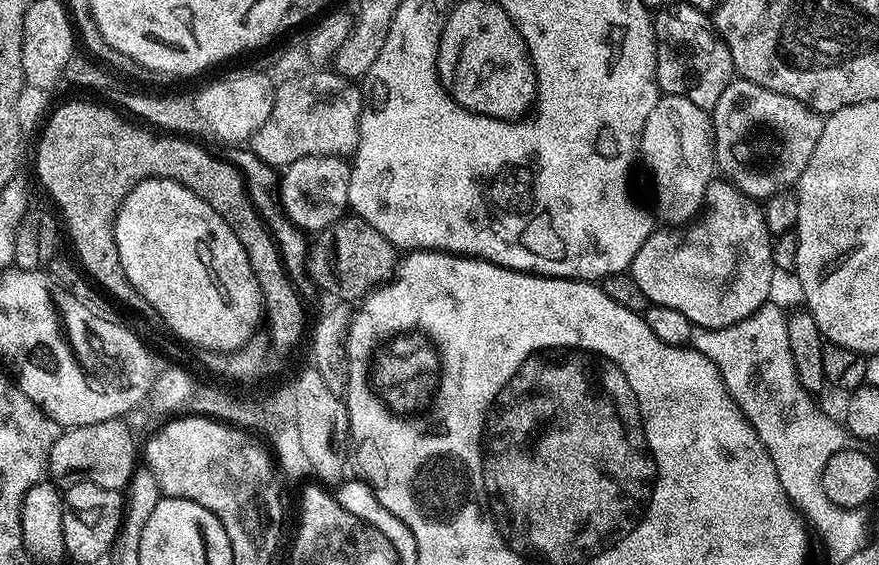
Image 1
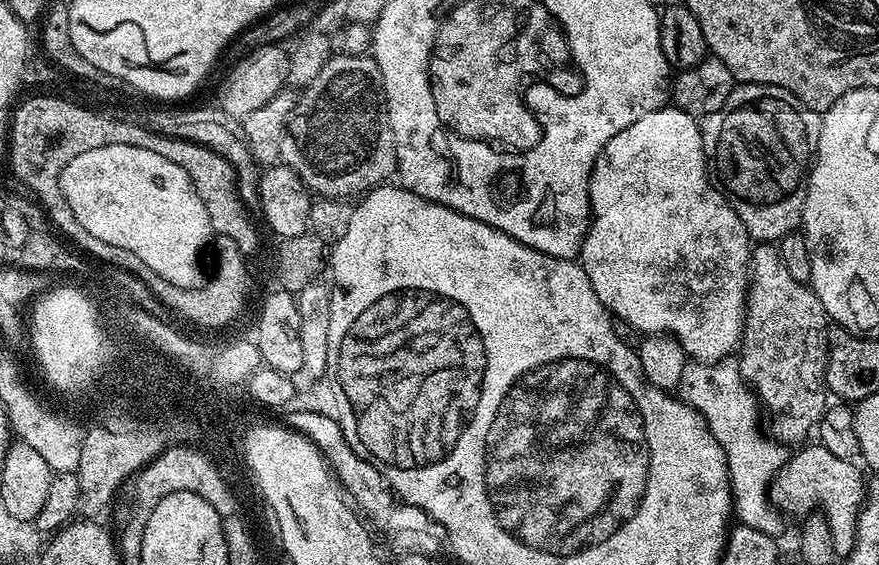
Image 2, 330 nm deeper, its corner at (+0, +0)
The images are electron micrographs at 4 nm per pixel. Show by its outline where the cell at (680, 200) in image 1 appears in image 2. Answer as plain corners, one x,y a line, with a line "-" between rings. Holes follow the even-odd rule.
665,106
648,112
642,118
633,120
630,126
626,126
626,130
622,130
618,134
614,134
614,138
610,138
610,142
606,142
606,146
600,151
600,157
596,160
596,165
592,167
592,179
588,181
588,203
590,205
590,227
584,235
584,245
580,248
578,263
584,267
586,274
590,278
590,282
594,286
594,294
598,294
598,298
608,309
609,313
616,320
624,320
632,328
641,334
667,334
674,337
684,348
685,357
691,358
693,361
713,362
712,360
720,360
723,356
728,356
732,351
737,351
738,345
741,343
744,335
744,313
746,311
746,297
748,295
748,282
750,276
750,237
746,226
742,222
742,218
738,218
738,214
728,204
728,197
724,195
719,187
714,186
713,181
704,177
704,160
706,164
706,136
700,133
697,117
686,114
681,108
675,106

